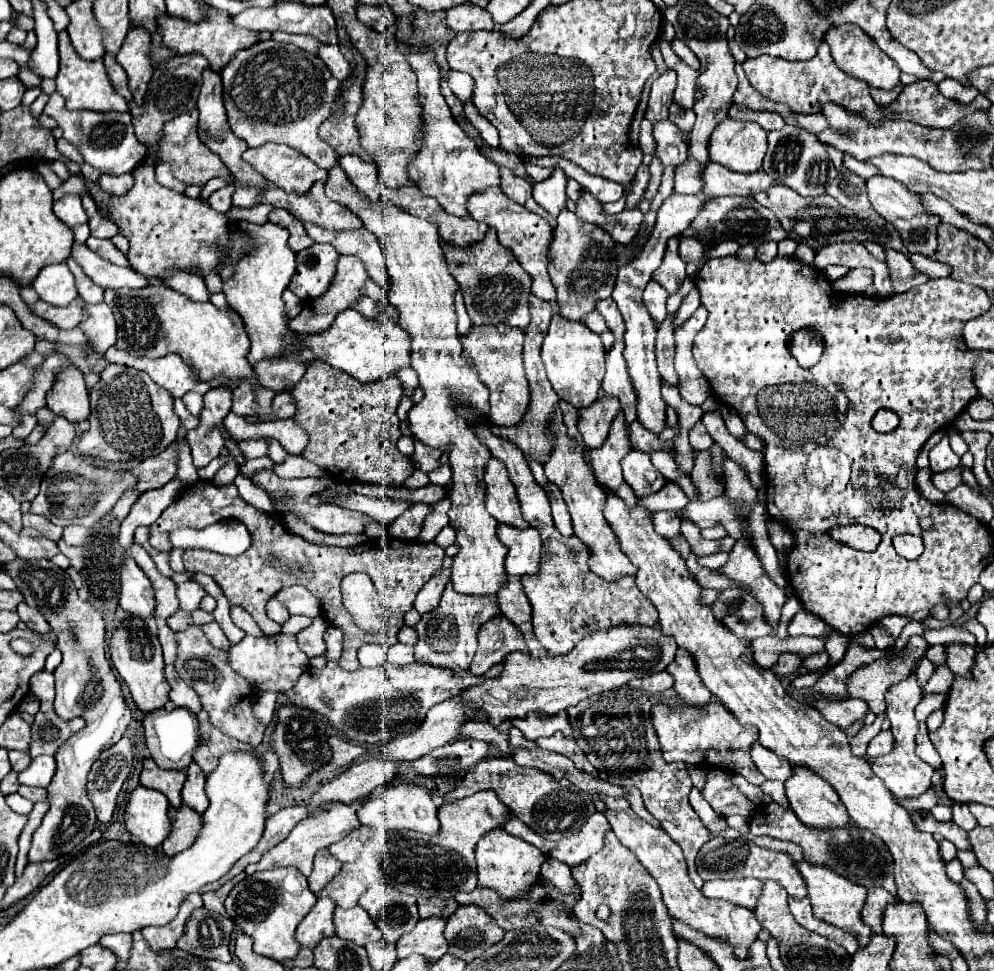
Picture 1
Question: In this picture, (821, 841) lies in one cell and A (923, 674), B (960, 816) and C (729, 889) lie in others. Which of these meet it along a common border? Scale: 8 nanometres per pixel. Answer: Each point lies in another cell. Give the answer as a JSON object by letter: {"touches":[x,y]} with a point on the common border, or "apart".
{"A":"apart","B":"apart","C":"apart"}

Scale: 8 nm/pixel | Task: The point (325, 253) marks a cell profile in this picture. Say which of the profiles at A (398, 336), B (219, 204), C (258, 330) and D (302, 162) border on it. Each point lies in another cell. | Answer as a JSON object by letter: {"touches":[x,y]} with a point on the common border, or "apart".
{"A":"apart","B":"apart","C":{"touches":[294,270]},"D":"apart"}

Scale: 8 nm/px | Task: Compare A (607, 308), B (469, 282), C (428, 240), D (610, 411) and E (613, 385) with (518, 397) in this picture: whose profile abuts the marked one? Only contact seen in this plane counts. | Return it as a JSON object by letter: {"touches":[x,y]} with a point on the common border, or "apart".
{"A":"apart","B":{"touches":[499,324]},"C":{"touches":[477,375]},"D":"apart","E":"apart"}

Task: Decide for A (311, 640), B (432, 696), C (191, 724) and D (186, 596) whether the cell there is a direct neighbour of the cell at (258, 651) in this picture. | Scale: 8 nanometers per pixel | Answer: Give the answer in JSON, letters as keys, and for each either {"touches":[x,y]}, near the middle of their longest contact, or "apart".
{"A":{"touches":[300,648]},"B":{"touches":[297,679]},"C":"apart","D":"apart"}

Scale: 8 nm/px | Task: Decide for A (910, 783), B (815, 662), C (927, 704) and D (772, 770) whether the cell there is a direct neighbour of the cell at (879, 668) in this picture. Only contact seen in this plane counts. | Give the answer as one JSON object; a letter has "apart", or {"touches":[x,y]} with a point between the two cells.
{"A":{"touches":[892,686]},"B":"apart","C":"apart","D":"apart"}

